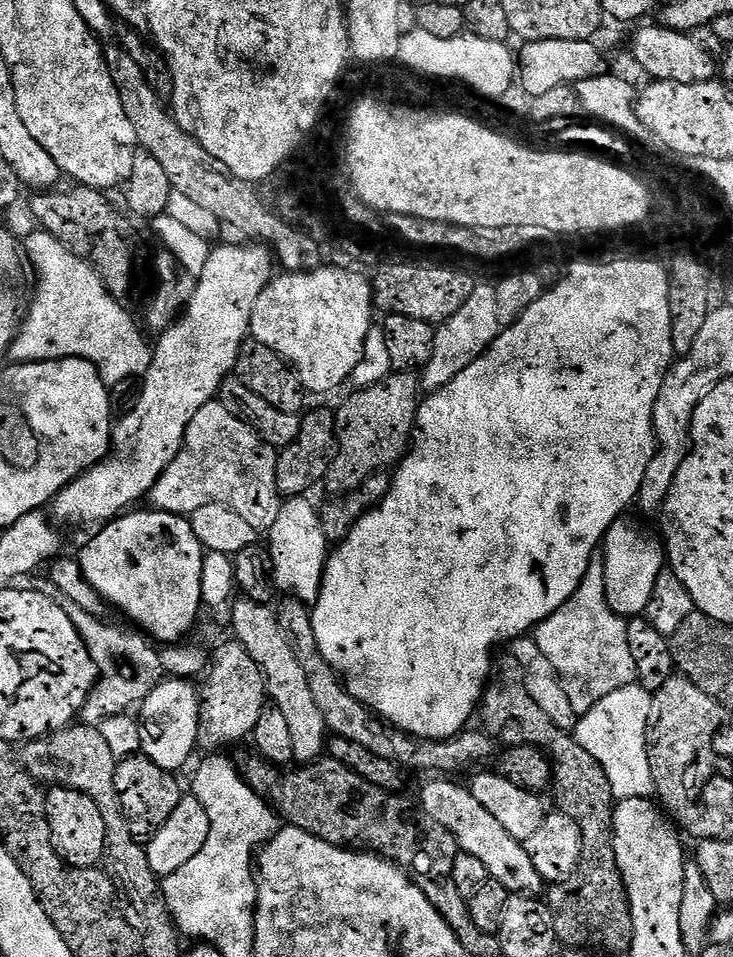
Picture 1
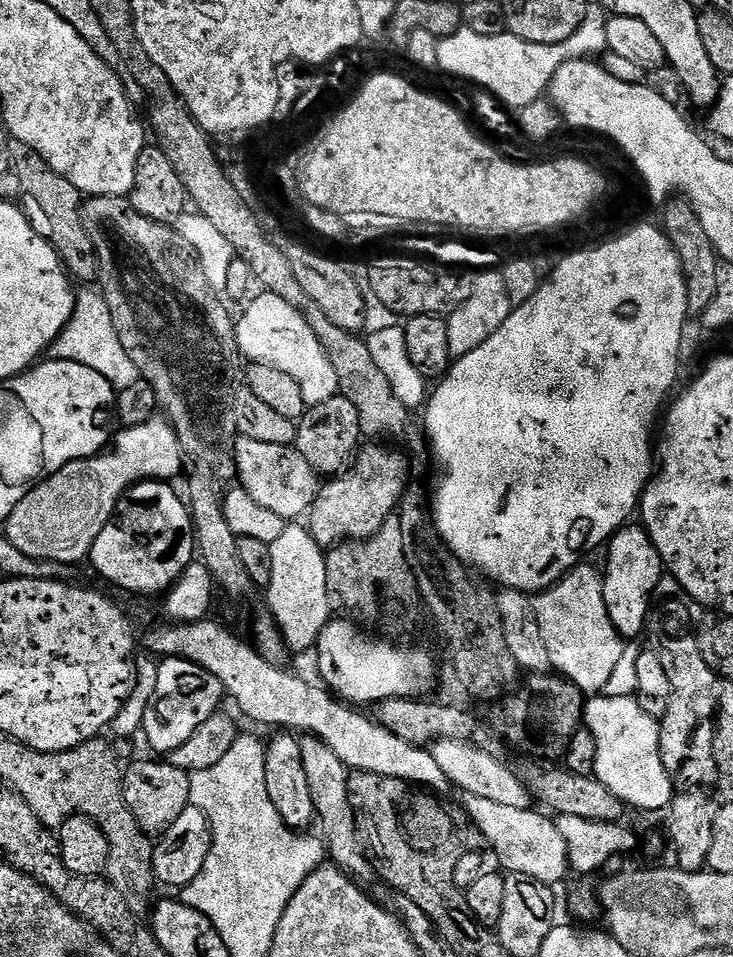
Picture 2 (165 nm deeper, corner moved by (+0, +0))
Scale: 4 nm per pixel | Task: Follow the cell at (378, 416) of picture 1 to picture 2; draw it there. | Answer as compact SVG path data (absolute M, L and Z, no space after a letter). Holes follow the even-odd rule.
M376 442L366 444L355 453L352 463L339 476L329 479L325 483L328 485L325 488L323 485L317 491L316 500L307 513L306 527L312 533L312 537L320 544L320 547L325 550L349 540L367 540L384 525L388 516L397 511L400 499L404 496L404 489L410 483L410 477L408 477L410 460L399 447L396 447L397 449L379 448L376 445L379 443Z

